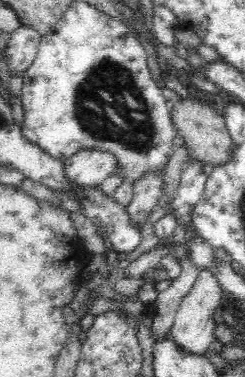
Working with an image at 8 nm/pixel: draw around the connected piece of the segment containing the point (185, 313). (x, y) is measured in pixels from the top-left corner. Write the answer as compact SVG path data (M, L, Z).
M208 268L199 270L198 277L193 283L190 292L182 299L180 308L176 313L172 328L171 337L174 342L185 350L185 353L193 355L206 356L209 348L216 342L214 314L221 307L223 290L220 287L218 278L214 276L212 270Z

